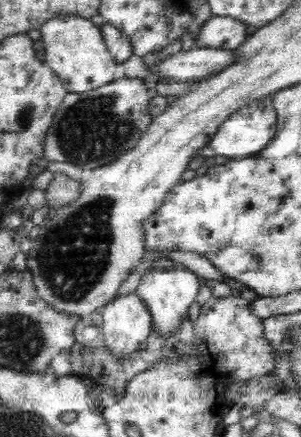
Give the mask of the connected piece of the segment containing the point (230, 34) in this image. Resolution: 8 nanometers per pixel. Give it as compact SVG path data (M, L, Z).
M210 16L196 33L194 46L196 49L214 48L234 51L248 38L247 26L240 21L224 16Z

